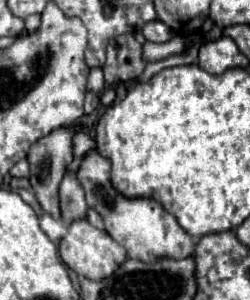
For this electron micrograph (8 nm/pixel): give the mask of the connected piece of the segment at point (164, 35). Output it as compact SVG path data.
M152 21L152 23L146 23L144 29L142 29L142 35L146 37L146 41L152 41L152 43L164 43L172 37L172 31L168 25L164 25L162 21Z

